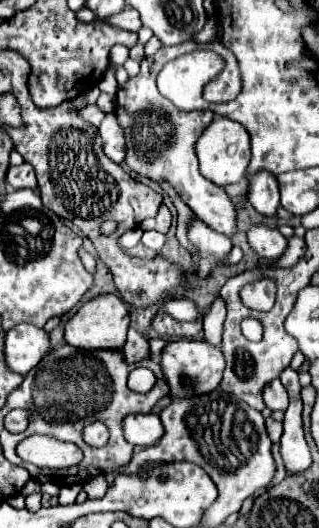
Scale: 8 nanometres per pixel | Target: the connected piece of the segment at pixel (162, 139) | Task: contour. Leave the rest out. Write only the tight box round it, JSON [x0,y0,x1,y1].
[115,40,237,236]

